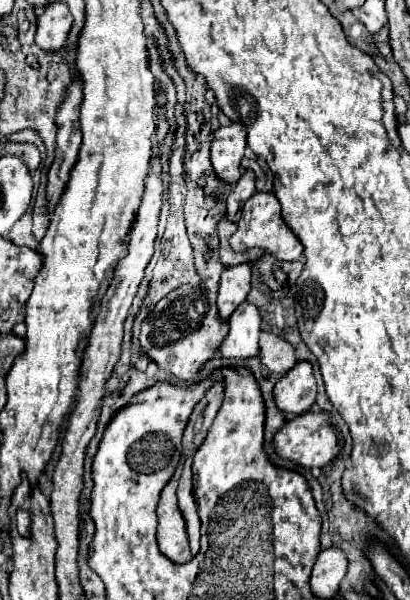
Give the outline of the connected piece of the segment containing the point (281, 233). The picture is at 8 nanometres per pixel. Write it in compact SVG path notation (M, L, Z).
M255 193L241 213L241 219L237 223L237 231L231 237L231 247L237 253L243 253L247 249L259 247L269 255L275 255L281 261L297 261L303 255L301 241L293 235L293 231L283 223L281 217L281 203L273 193Z

